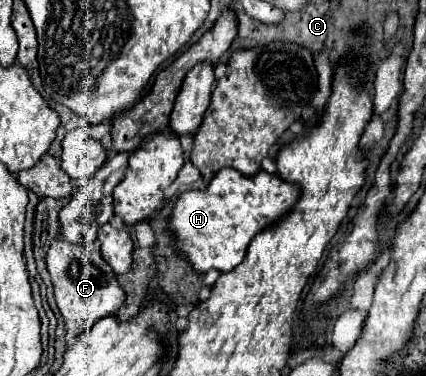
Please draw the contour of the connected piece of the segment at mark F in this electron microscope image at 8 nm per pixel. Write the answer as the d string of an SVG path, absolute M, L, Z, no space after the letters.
M55 239L47 251L47 269L51 275L57 307L65 319L65 329L69 335L79 337L99 319L117 315L125 301L125 291L119 285L117 275L95 247L67 245L65 241Z

